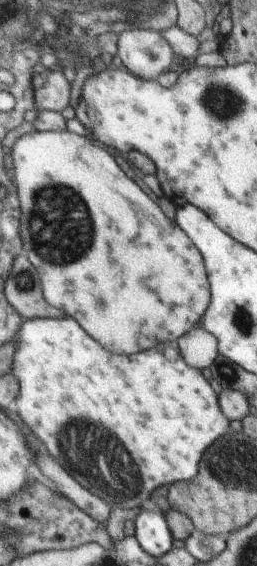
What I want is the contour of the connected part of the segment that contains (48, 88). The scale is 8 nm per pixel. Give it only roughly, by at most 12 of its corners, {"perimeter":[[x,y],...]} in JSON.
{"perimeter":[[57,69],[33,92],[34,109],[60,112],[69,84]]}

